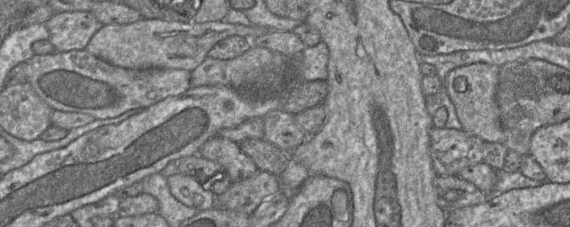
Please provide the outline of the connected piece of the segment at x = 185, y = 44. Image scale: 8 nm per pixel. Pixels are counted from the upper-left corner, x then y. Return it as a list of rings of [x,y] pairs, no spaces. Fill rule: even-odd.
[[[141,19],[137,22],[131,24],[108,24],[103,25],[90,39],[86,50],[93,54],[94,56],[118,67],[126,68],[126,69],[150,69],[150,68],[157,68],[157,69],[183,69],[192,72],[195,68],[197,68],[205,59],[208,57],[208,52],[212,49],[212,47],[217,44],[219,41],[228,38],[230,36],[242,36],[249,40],[256,39],[259,36],[262,36],[269,31],[278,31],[278,30],[269,30],[263,26],[245,26],[242,24],[232,24],[222,21],[211,21],[205,23],[196,23],[196,22],[177,22],[177,21],[166,21],[162,19]]]

